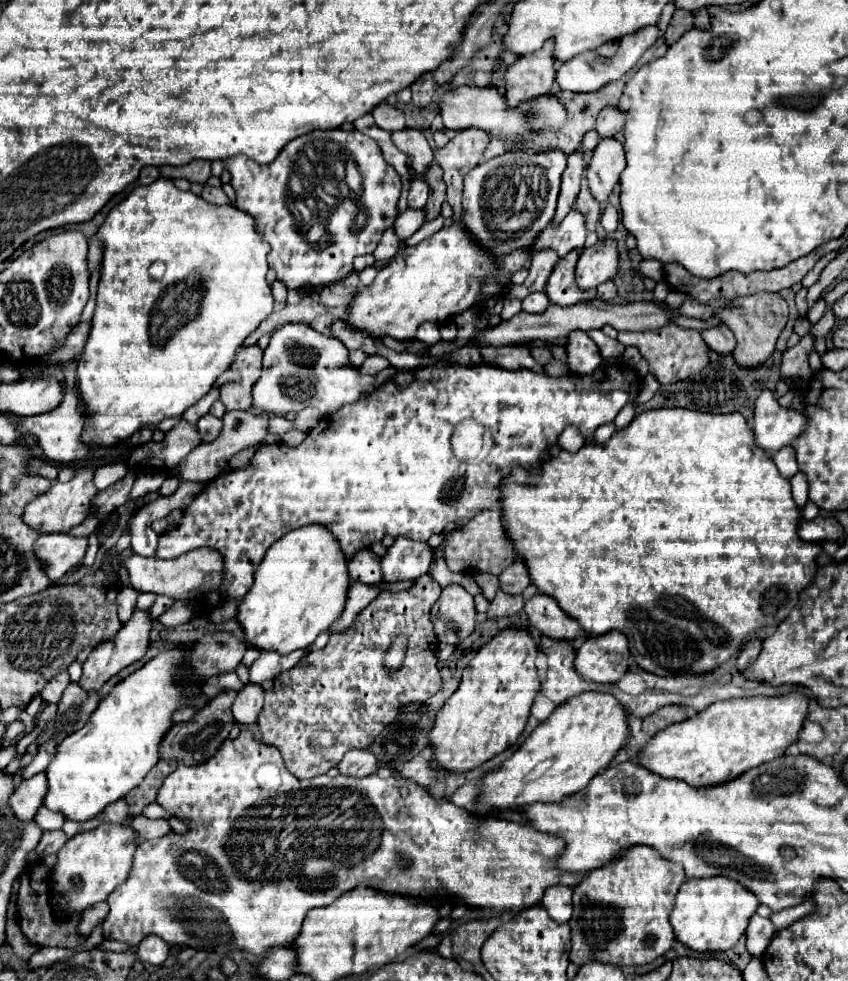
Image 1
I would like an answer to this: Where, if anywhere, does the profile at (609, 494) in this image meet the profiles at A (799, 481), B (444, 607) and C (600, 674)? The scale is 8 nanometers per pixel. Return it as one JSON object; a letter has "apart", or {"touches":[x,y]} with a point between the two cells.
{"A":{"touches":[792,494]},"B":"apart","C":{"touches":[620,633]}}

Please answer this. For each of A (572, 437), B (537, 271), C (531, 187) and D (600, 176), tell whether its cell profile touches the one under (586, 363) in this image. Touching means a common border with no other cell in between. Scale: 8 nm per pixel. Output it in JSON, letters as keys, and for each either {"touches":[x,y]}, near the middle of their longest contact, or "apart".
{"A":"apart","B":"apart","C":"apart","D":"apart"}

